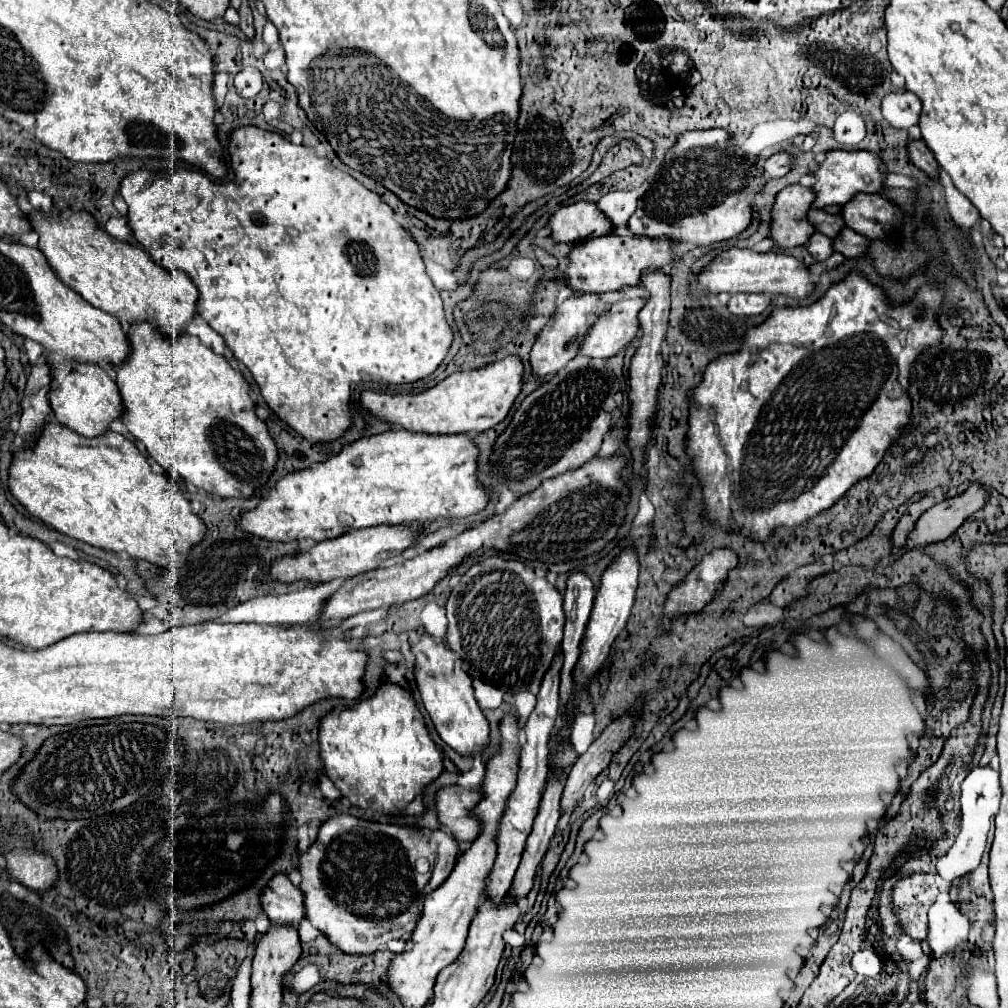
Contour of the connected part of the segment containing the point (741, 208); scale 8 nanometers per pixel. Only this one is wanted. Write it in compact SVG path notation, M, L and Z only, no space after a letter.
M725 129L683 133L679 143L667 153L655 183L639 197L637 211L629 219L629 231L637 237L669 237L671 241L691 245L711 245L745 231L751 221L751 195L759 193L765 183L763 167L757 167L743 151L737 151L729 143L729 135Z

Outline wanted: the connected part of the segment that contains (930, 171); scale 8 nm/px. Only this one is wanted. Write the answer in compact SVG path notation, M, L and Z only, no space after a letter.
M909 139L907 143L907 153L909 153L909 159L915 167L923 169L927 175L935 177L937 175L937 161L933 157L933 153L929 153L929 147L921 141L921 139Z

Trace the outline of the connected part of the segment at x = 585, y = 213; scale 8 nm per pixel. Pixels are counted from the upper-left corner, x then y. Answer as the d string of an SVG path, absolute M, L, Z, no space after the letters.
M587 201L559 207L549 217L547 227L551 229L551 239L557 243L577 243L577 239L589 239L593 233L601 237L611 231L607 217L595 207L595 203Z

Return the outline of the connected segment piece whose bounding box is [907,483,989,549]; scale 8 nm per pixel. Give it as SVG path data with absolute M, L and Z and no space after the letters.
M971 483L961 495L945 499L935 507L927 509L915 529L907 537L907 549L937 543L955 533L967 517L977 513L985 501L989 501L989 489L981 483Z

